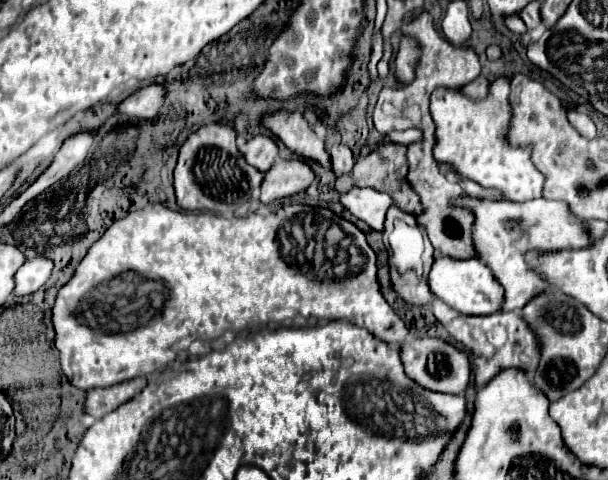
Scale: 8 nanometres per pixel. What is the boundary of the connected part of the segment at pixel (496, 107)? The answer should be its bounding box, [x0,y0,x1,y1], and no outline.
[432,78,544,202]

